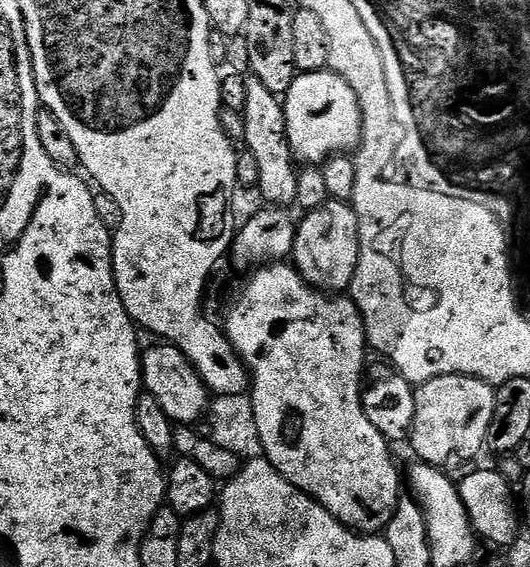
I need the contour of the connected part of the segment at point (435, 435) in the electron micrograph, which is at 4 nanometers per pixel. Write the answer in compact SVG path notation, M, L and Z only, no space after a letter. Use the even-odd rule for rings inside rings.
M447 374L434 376L434 380L421 382L415 387L416 399L414 400L414 424L410 435L410 447L421 462L430 466L444 468L456 457L457 463L473 461L480 449L484 450L488 441L491 421L494 420L496 391L493 383L484 382L469 374Z

